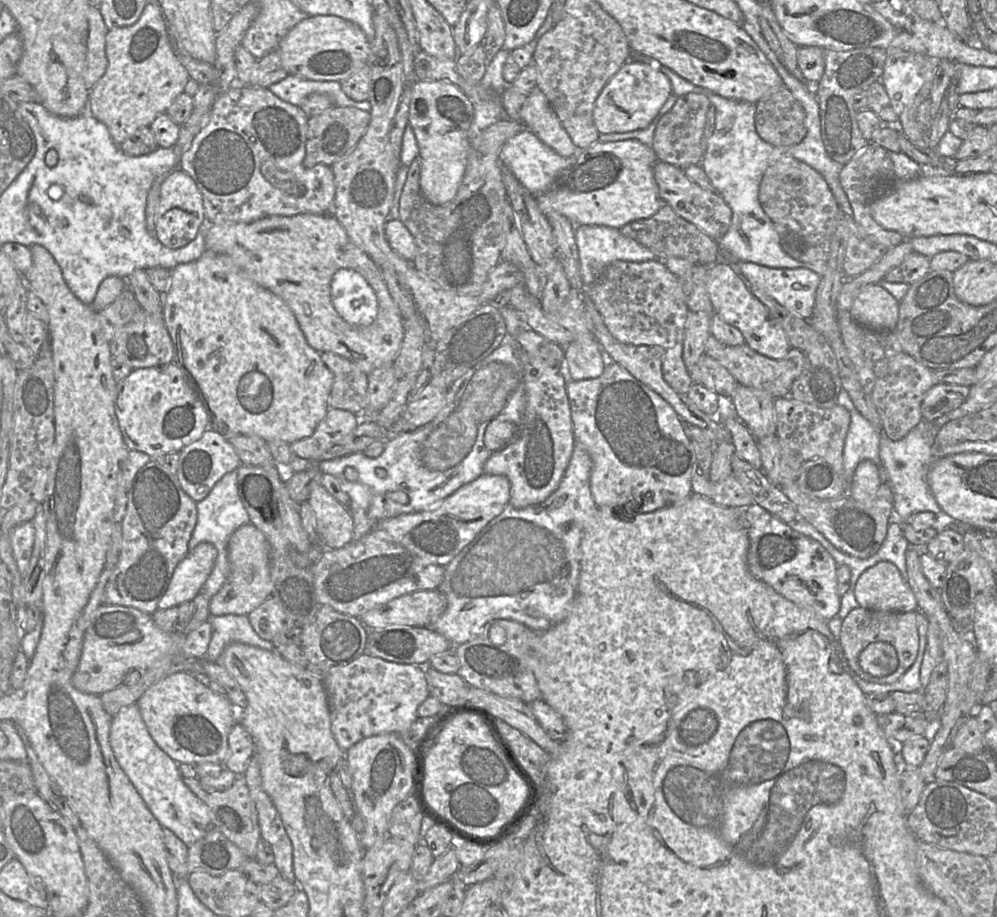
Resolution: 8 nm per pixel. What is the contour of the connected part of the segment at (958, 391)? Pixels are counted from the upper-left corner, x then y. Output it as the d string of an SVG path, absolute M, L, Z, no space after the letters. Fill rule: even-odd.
M939 383L924 395L921 412L923 421L934 421L958 408L967 398L969 386Z

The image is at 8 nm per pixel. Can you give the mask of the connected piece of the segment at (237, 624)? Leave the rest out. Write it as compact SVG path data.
M247 615L211 616L212 637L206 659L220 661L224 649L231 643L243 643L269 651L275 651L271 641L260 638L252 628Z

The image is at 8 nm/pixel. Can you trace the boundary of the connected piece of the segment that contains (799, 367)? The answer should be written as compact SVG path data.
M712 335L705 344L705 353L724 366L736 383L768 392L775 399L788 396L793 382L804 368L806 359L805 353L795 348L791 348L783 359L771 359L752 350L745 343L728 346L717 341Z

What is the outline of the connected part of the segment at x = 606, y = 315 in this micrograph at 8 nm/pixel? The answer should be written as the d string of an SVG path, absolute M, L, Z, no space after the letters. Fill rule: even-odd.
M615 260L585 288L605 325L618 341L632 345L658 345L665 350L662 375L678 394L685 395L693 381L684 364L683 341L688 308L676 277L662 260Z

